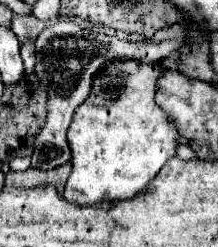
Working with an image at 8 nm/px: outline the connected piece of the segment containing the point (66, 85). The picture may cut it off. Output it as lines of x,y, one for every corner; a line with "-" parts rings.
56,21
52,25
46,25
46,29
36,37
36,73
40,75
40,81
44,83
48,91
48,121
46,127
36,135
34,143
34,155
32,155
32,167
50,171
66,161
70,161
72,151
68,147
66,131
72,121
74,109
84,103
90,95
90,85
94,75
104,67
104,63
110,63
112,59
140,59
146,63
154,63
158,59
168,57
172,51
180,49
184,43
188,43
188,29
180,23
174,23
166,29
156,31
154,37
148,41
136,45
128,39
114,39
106,37
102,33
92,33
82,27
78,27
72,21

